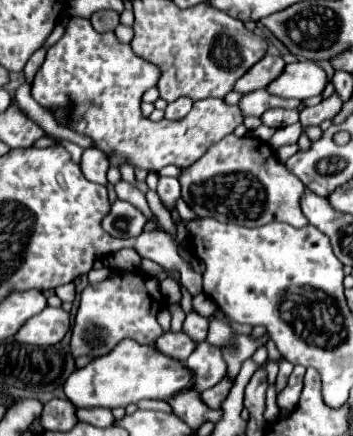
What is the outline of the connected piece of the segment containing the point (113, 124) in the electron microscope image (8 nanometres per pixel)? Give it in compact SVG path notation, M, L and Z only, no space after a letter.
M70 17L70 21L66 23L64 35L60 37L58 43L54 43L48 49L46 61L42 63L42 67L38 69L38 73L34 77L32 97L42 107L68 105L70 107L68 127L92 137L96 147L108 155L108 161L112 167L118 167L124 161L130 161L134 167L146 169L146 171L160 171L166 165L176 165L182 169L190 167L204 155L204 151L208 151L210 145L220 141L224 135L230 135L242 123L244 117L242 117L240 107L228 105L222 99L196 101L192 111L180 121L162 119L162 121L154 123L154 121L142 117L142 113L140 113L142 95L144 95L144 91L148 91L150 87L154 87L158 83L158 77L160 77L160 71L152 69L152 65L148 61L134 55L134 51L128 45L120 43L114 33L98 33L98 31L94 31L90 19Z

